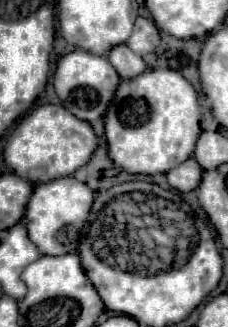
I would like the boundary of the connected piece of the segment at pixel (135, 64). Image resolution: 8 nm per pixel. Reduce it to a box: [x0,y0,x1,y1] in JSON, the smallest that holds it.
[109,44,147,78]

